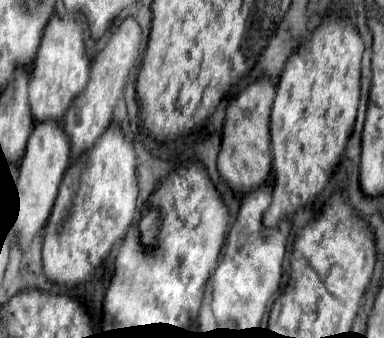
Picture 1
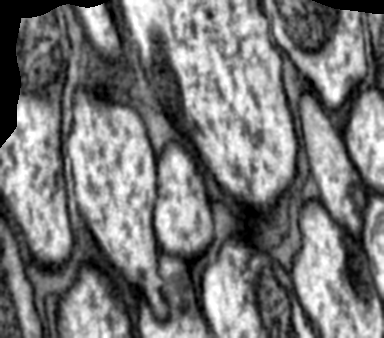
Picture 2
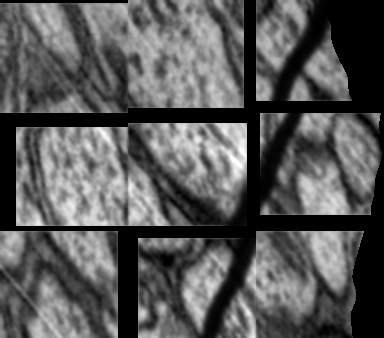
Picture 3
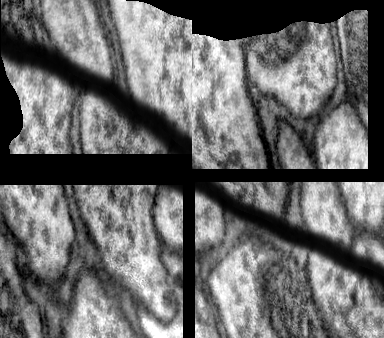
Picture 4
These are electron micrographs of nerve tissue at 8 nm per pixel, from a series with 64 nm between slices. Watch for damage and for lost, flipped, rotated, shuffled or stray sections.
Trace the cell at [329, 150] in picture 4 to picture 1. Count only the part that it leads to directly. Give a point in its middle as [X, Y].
[60, 71]

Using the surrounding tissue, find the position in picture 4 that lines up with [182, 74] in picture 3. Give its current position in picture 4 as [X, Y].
[203, 123]

